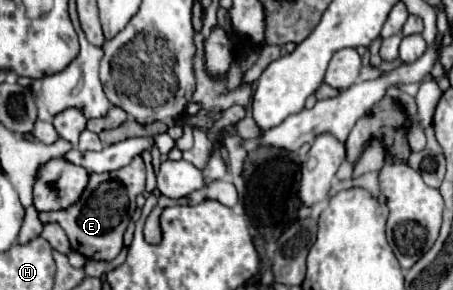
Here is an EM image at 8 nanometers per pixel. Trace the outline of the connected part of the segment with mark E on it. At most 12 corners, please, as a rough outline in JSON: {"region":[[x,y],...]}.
{"region":[[142,157],[92,175],[68,209],[26,209],[18,243],[54,221],[74,251],[112,261],[146,185]]}

